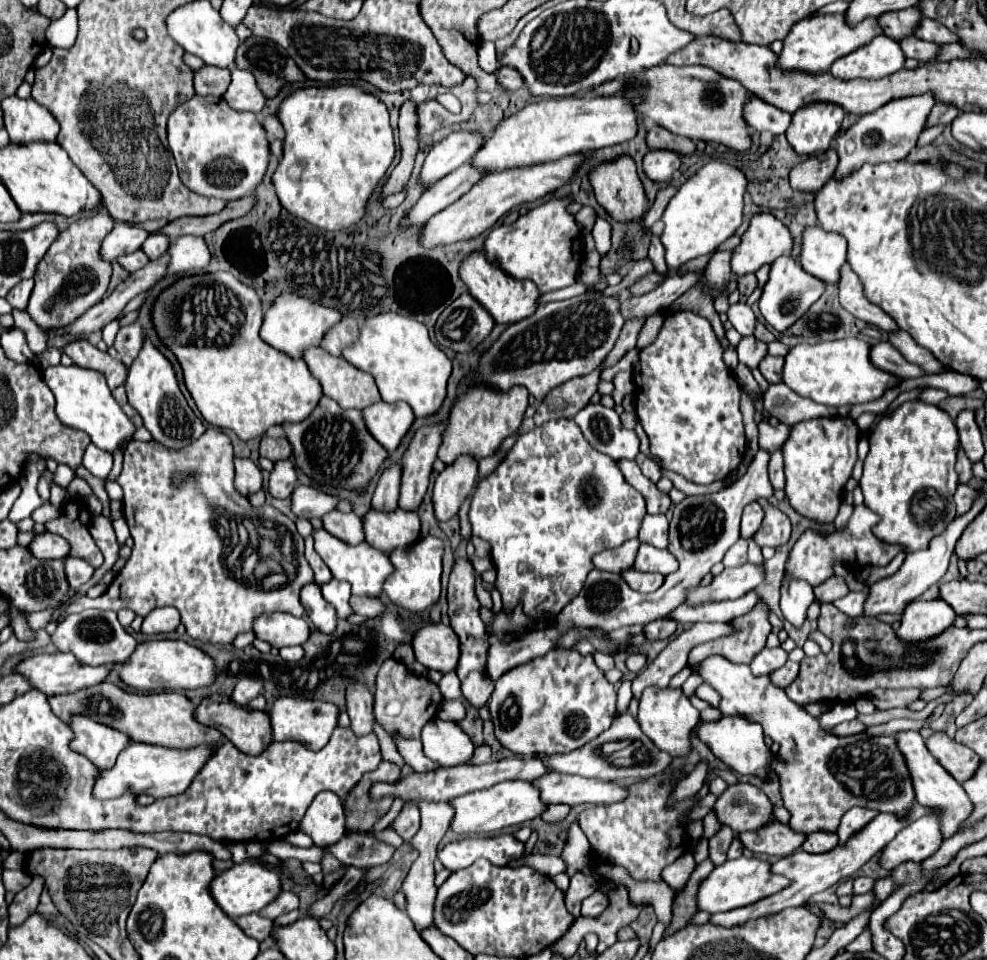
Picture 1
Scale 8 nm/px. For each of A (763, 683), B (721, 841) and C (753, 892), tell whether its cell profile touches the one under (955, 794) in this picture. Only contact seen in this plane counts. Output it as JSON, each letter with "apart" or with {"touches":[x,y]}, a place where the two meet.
{"A":{"touches":[905,765]},"B":"apart","C":"apart"}

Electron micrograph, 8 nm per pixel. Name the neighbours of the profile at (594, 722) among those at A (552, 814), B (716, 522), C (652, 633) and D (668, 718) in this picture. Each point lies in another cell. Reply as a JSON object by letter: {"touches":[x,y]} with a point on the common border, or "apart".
{"A":"apart","B":{"touches":[524,663]},"C":"apart","D":"apart"}

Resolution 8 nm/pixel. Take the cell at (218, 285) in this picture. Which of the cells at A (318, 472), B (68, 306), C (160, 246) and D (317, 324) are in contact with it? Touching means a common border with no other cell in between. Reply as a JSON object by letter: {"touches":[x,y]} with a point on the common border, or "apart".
{"A":{"touches":[303,419]},"B":"apart","C":"apart","D":{"touches":[272,346]}}

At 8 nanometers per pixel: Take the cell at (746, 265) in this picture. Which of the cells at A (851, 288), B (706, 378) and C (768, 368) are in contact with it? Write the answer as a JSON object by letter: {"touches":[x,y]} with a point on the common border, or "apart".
{"A":"apart","B":"apart","C":"apart"}

